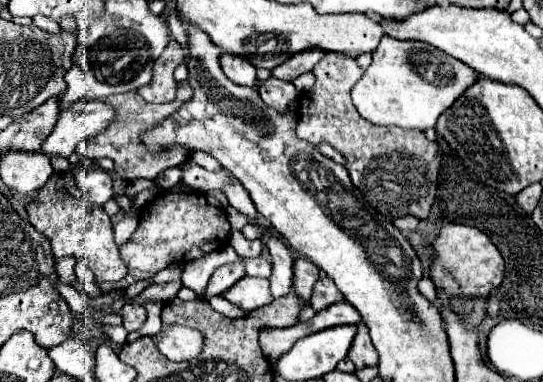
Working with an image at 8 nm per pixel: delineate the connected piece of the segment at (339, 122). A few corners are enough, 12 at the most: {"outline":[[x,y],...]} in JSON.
{"outline":[[327,52],[299,98],[297,138],[331,144],[385,218],[427,218],[441,150],[375,126],[349,90],[355,58]]}

